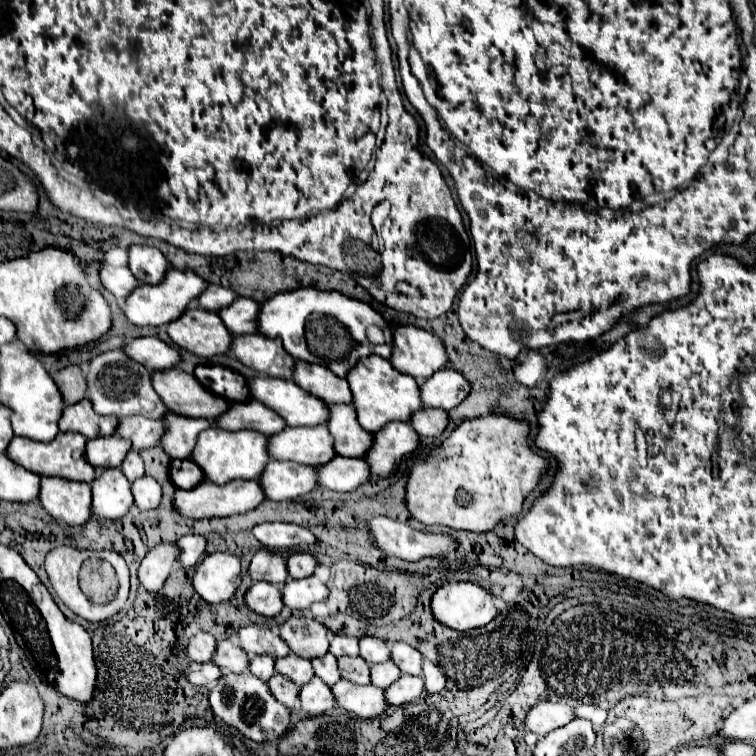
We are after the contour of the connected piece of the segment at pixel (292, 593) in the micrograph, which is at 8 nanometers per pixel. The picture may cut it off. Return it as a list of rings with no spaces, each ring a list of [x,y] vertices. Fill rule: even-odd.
[[[316,576],[304,578],[304,580],[288,580],[284,586],[284,604],[288,608],[306,610],[314,602],[322,602],[328,598],[328,588],[324,582],[320,582]]]

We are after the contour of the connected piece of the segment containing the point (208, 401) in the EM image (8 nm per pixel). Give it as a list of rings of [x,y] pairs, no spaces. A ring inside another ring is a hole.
[[[180,366],[152,372],[152,386],[156,388],[156,394],[166,404],[166,408],[176,414],[214,420],[220,416],[220,412],[228,410],[226,400],[214,392],[208,392],[192,374],[186,374]]]

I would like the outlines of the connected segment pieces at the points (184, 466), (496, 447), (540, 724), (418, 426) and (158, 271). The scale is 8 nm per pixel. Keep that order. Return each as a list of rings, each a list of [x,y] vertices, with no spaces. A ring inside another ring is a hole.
[[[170,460],[168,476],[176,488],[194,488],[198,482],[204,480],[204,474],[196,464],[190,460]]]
[[[484,416],[464,420],[452,434],[430,450],[422,460],[414,460],[406,482],[406,508],[408,512],[426,526],[440,524],[454,530],[470,530],[484,534],[492,530],[502,518],[522,512],[524,498],[538,486],[540,476],[546,472],[548,462],[538,456],[528,444],[528,424],[512,420],[508,416]]]
[[[538,702],[524,720],[524,726],[528,732],[534,732],[538,736],[546,736],[548,732],[568,724],[574,720],[574,712],[564,702]]]
[[[420,408],[418,412],[412,414],[410,426],[414,428],[414,432],[416,432],[418,436],[436,438],[436,436],[440,436],[440,434],[444,432],[444,428],[448,426],[448,414],[436,410],[436,408]]]
[[[130,246],[128,248],[128,268],[134,274],[134,278],[156,284],[160,276],[168,270],[168,260],[160,256],[160,250],[150,246]]]

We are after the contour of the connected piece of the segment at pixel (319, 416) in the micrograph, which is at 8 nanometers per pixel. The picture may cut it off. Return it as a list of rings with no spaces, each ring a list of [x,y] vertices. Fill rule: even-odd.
[[[248,378],[250,396],[284,418],[288,426],[316,426],[328,420],[328,406],[284,378]]]

